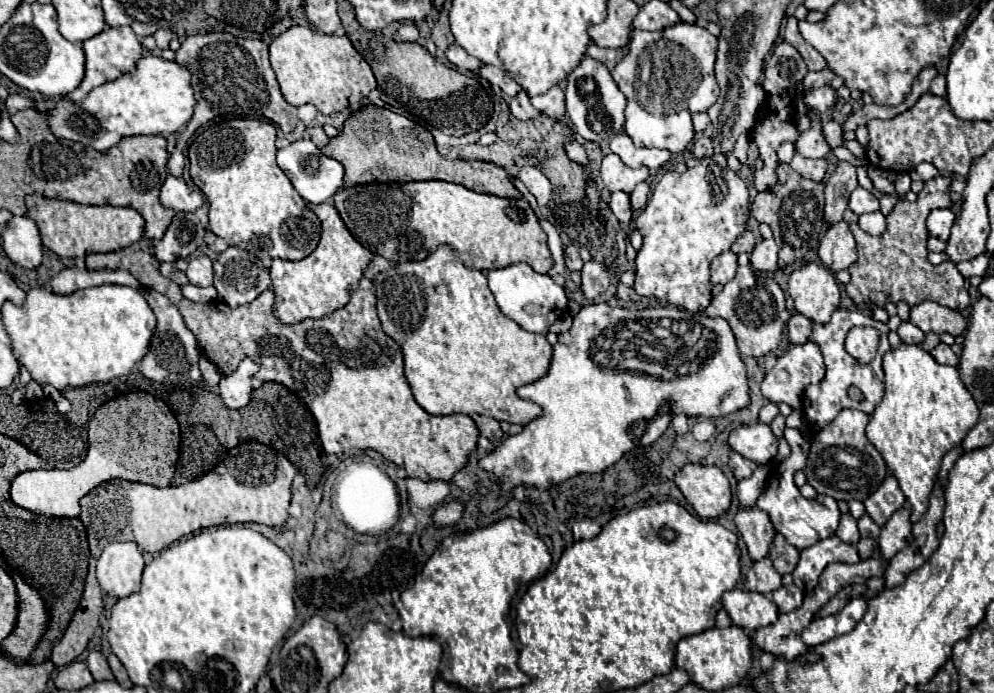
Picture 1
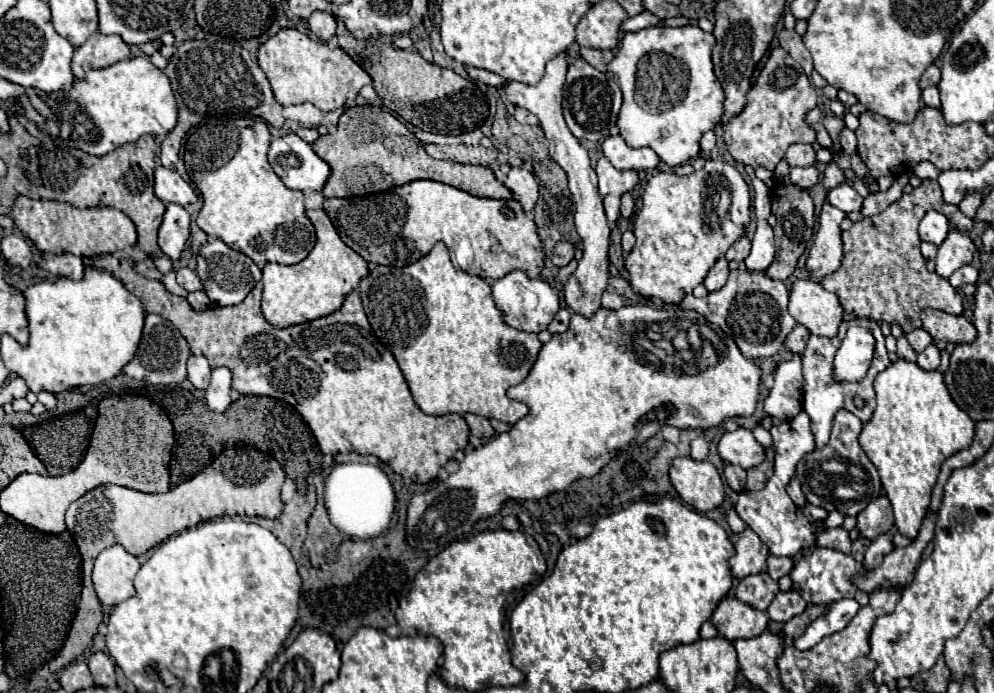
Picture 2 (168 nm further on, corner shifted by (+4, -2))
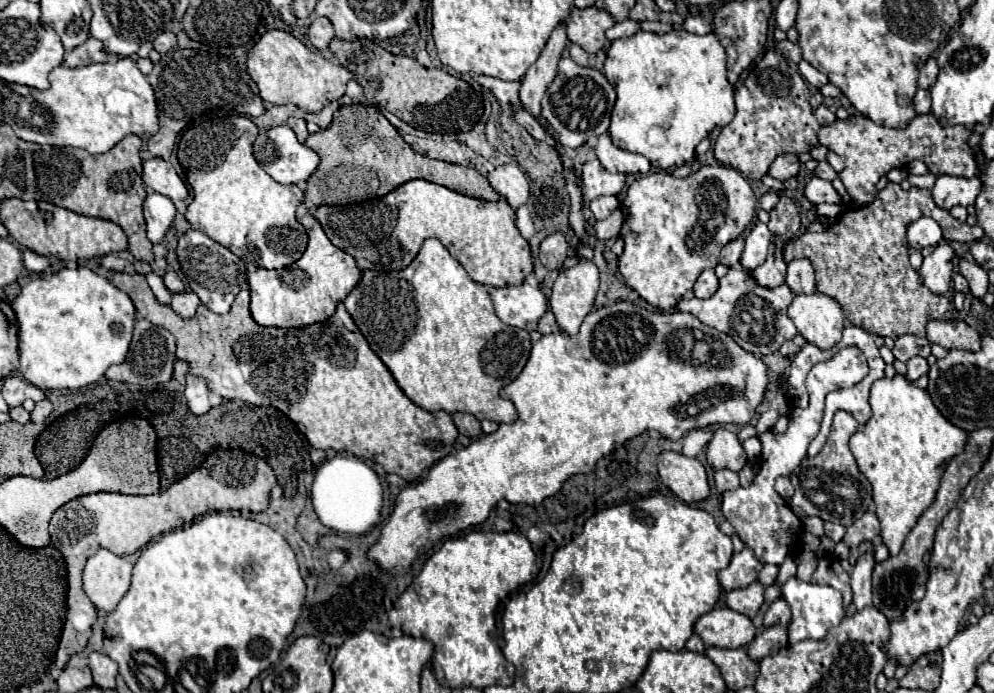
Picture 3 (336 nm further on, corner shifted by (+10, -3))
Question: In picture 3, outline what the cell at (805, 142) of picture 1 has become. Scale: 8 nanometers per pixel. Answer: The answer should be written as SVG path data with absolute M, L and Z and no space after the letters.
M783 153L783 155L779 155L773 163L771 163L771 167L769 167L769 175L771 177L775 177L775 179L779 179L779 181L785 181L787 177L793 177L793 175L797 175L799 173L799 157L797 155L793 155L793 153Z

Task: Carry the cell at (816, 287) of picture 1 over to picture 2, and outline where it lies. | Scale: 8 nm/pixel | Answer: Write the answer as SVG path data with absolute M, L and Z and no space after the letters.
M809 278L797 280L789 296L789 314L811 334L833 338L843 322L843 308L837 294L827 292L819 282Z

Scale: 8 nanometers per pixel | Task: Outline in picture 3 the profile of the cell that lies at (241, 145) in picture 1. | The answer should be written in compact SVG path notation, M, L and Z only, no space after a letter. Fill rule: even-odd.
M199 117L191 122L187 131L183 133L177 157L185 171L187 183L193 187L195 199L187 207L185 219L191 223L195 231L207 233L213 241L219 241L223 247L231 249L237 257L243 257L247 261L247 269L255 271L257 267L265 269L281 269L293 265L307 249L307 233L305 227L297 221L295 211L297 205L303 201L303 191L297 185L281 185L273 181L261 165L253 157L253 141L257 139L259 129L257 125L247 117L225 117L212 125L212 117ZM199 145L209 145L209 151L199 153Z

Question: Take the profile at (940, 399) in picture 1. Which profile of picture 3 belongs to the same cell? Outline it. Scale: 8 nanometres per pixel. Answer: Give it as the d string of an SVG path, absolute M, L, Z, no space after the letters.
M901 373L891 379L877 379L871 385L869 403L873 415L851 437L849 447L859 469L871 481L875 513L881 521L881 537L889 553L895 555L919 515L935 499L947 461L965 449L967 433L941 415L927 389L915 387Z

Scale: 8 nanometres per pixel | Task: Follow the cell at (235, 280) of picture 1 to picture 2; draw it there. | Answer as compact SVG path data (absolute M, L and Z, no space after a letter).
M213 240L213 242L205 242L199 248L199 258L197 258L197 274L203 282L203 290L209 296L209 300L217 306L235 306L239 302L245 300L245 296L251 292L251 288L255 286L257 280L261 280L261 270L257 268L257 264L229 248L223 240Z

